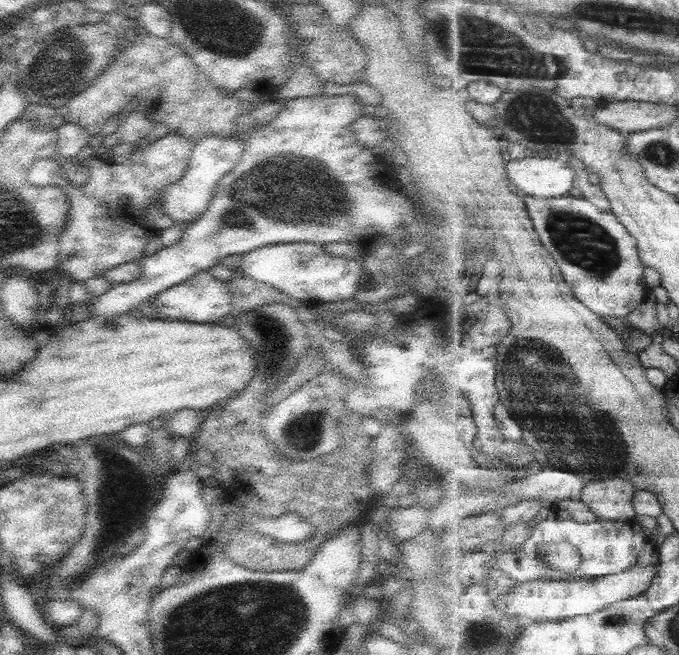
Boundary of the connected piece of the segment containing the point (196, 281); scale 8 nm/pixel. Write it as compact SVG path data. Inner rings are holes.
M204 270L192 276L189 280L177 286L172 286L160 292L153 300L157 312L168 320L184 320L198 324L219 323L224 320L232 310L232 295L229 282L214 278L211 270Z

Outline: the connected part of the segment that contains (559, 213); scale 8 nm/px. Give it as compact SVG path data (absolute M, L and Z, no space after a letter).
M573 195L552 199L540 199L540 197L534 196L527 198L529 210L532 210L534 225L540 232L543 244L559 261L564 279L575 289L575 294L584 304L588 305L588 308L613 323L620 324L625 321L628 314L632 314L640 304L644 304L651 296L646 280L648 267L644 265L639 242L615 214L602 212L598 205Z

